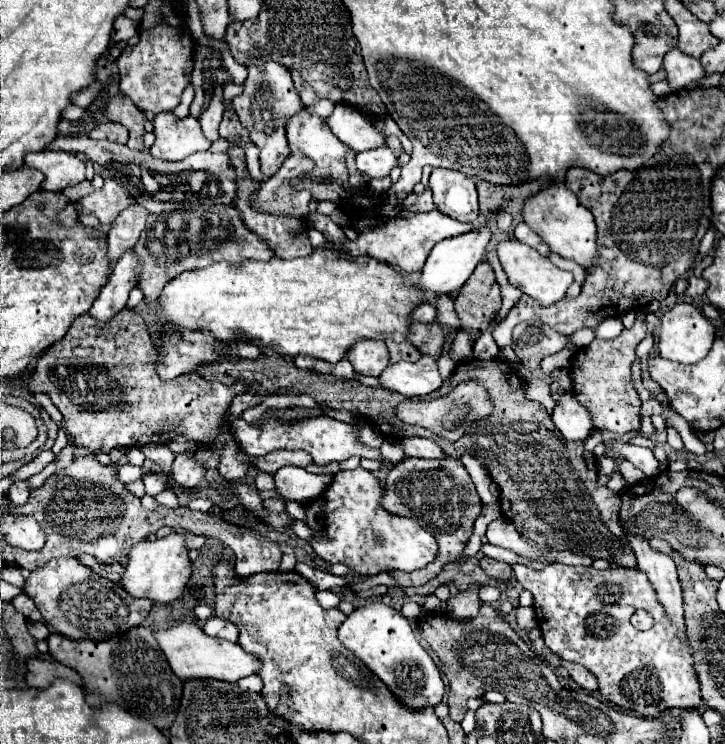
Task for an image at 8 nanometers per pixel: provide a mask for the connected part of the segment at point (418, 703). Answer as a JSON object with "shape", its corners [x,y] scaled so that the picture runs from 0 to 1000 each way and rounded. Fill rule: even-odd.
{"shape":[[[510,806],[494,815],[472,836],[466,847],[466,858],[480,874],[488,876],[488,882],[494,882],[538,925],[538,930],[560,952],[579,954],[579,952],[601,949],[610,944],[612,919],[601,892],[574,860],[563,833],[541,815],[524,806]]]}

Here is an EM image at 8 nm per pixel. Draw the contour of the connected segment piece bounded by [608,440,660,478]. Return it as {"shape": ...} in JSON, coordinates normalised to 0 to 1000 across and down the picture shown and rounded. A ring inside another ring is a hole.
{"shape":[[[839,594],[839,602],[850,610],[858,613],[863,618],[869,618],[877,629],[883,629],[894,642],[897,640],[908,640],[910,637],[910,621],[902,616],[902,608],[897,602],[883,602],[883,599],[872,599],[872,597],[858,597],[858,594]]]}

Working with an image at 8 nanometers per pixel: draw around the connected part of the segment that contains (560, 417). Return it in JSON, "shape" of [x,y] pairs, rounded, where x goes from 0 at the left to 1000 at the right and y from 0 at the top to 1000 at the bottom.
{"shape":[[[789,524],[767,538],[761,565],[781,591],[808,591],[819,575],[814,554],[794,538]]]}

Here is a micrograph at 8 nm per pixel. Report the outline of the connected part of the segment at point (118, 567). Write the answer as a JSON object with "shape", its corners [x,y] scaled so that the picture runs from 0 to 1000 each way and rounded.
{"shape":[[[113,745],[108,753],[110,753],[113,758],[119,758],[121,763],[127,763],[132,772],[138,772],[138,774],[160,782],[160,785],[166,785],[168,772],[171,772],[171,761],[168,761],[168,758],[143,758],[143,761],[141,761],[135,753],[130,753],[130,750],[121,747],[121,745]]]}

